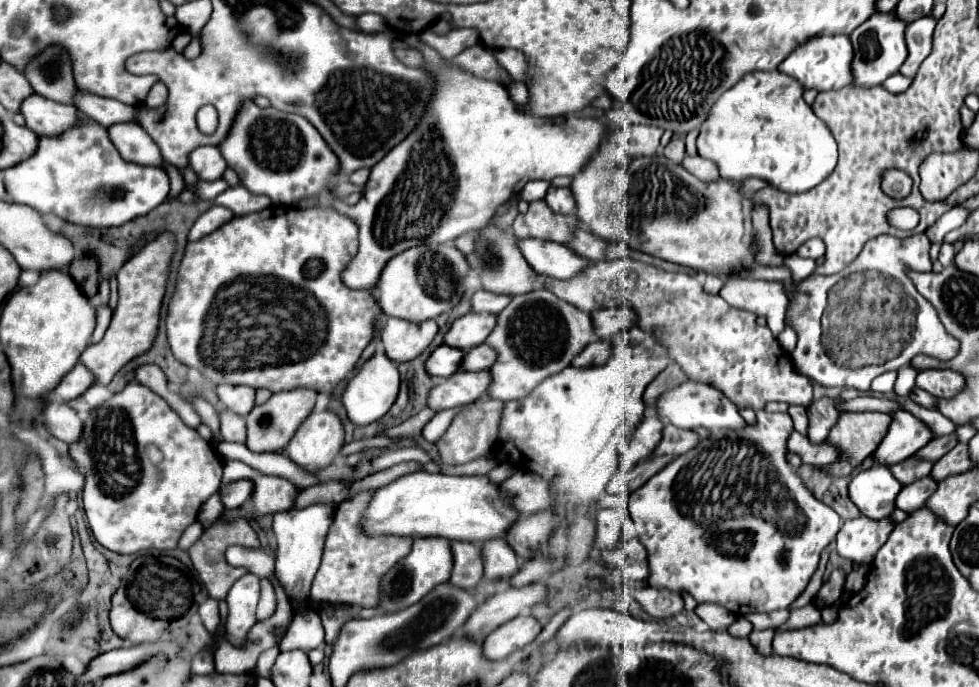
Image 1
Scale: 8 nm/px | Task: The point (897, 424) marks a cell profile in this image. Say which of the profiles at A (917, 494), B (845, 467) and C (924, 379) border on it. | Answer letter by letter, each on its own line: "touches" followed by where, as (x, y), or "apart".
A: apart
B: touches (883, 435)
C: apart

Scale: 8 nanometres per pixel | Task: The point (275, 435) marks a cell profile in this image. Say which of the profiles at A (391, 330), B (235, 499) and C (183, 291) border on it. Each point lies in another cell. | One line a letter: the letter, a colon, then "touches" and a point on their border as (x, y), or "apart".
A: apart
B: apart
C: touches (296, 388)

